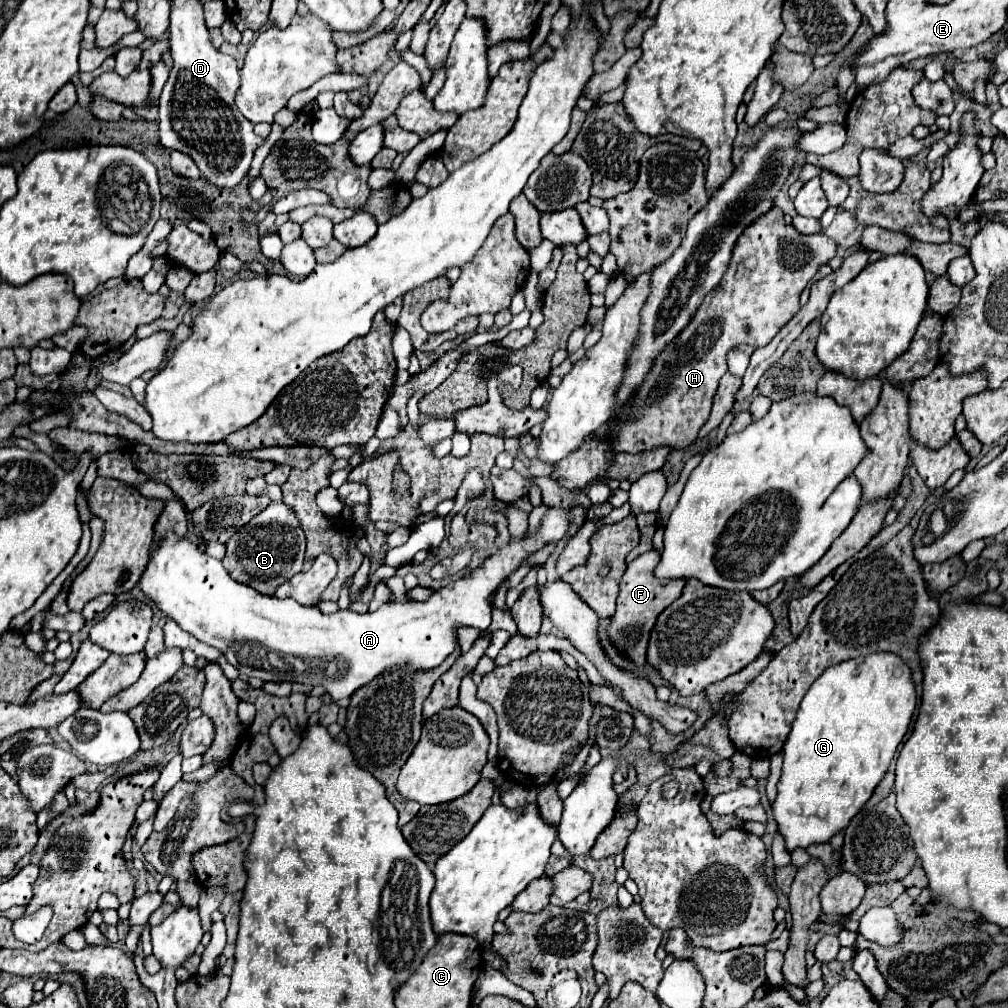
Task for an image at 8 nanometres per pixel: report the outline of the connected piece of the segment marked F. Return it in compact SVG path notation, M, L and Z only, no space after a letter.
M650 550L650 552L640 554L636 560L632 560L628 564L628 570L622 576L622 582L620 582L618 610L616 610L614 620L610 624L610 636L612 636L614 644L622 652L626 652L638 666L642 666L644 660L646 660L648 636L650 636L650 630L652 630L656 618L660 616L660 612L664 608L668 608L682 594L682 588L686 584L684 578L676 578L676 580L656 578L654 568L658 566L658 562L660 562L660 552Z

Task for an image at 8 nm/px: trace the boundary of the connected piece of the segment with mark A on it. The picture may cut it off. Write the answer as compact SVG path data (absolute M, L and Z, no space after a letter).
M552 508L534 536L528 534L520 542L512 540L506 548L488 558L478 570L468 574L464 580L450 582L448 586L440 588L430 600L414 604L384 604L376 612L366 614L358 614L352 610L322 614L318 608L302 606L294 598L260 594L252 586L244 586L232 580L230 574L224 570L222 562L210 558L208 554L202 554L188 538L180 538L176 534L166 534L162 544L150 552L150 562L140 578L140 588L146 598L152 600L166 616L174 618L182 630L194 634L200 642L218 648L228 658L228 662L240 670L240 674L256 676L264 682L302 682L308 686L322 686L334 700L340 700L350 698L354 690L358 690L378 674L392 672L396 666L406 666L410 670L430 670L440 666L456 646L458 626L471 626L478 630L490 628L488 596L496 592L498 584L506 576L510 576L530 552L536 552L548 542L560 540L566 534L566 528L566 510Z

